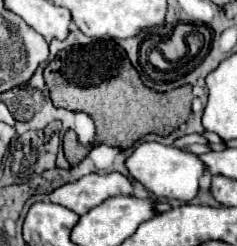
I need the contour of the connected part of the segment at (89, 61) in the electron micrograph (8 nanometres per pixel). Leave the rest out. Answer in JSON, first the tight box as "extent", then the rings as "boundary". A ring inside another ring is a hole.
{"extent":[44,41,192,149],"boundary":[[[94,41],[84,47],[74,47],[58,53],[44,69],[44,79],[50,87],[50,99],[56,107],[66,107],[70,111],[84,111],[88,113],[96,123],[96,139],[98,143],[108,143],[112,147],[126,149],[146,133],[156,135],[170,135],[178,125],[182,125],[190,115],[190,103],[192,103],[192,85],[182,85],[178,89],[158,93],[148,89],[142,81],[138,71],[132,67],[126,51],[116,41]]]}

